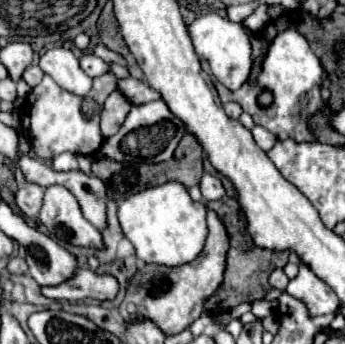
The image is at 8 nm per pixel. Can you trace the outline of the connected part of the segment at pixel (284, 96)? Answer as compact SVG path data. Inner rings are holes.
M244 27L244 31L248 31L248 35L252 39L252 61L256 61L264 53L262 69L254 81L248 79L238 91L228 91L212 75L208 61L202 59L202 69L210 75L214 87L220 95L220 101L222 103L228 103L228 101L238 103L246 113L252 115L256 125L266 127L278 139L312 141L312 135L306 127L306 119L308 119L308 115L316 113L322 107L322 95L320 95L322 63L320 63L320 59L312 53L310 43L298 31L286 29L284 33L278 33L272 41L266 41L264 33L254 33L248 27ZM266 45L268 45L268 49L266 49Z

